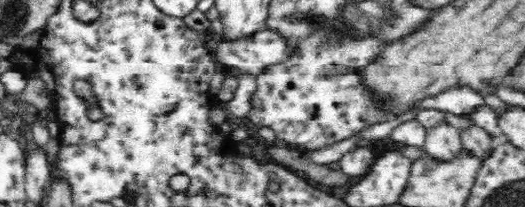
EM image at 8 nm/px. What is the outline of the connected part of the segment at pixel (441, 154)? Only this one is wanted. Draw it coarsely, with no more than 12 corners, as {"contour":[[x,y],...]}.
{"contour":[[448,123],[429,128],[423,150],[436,162],[464,152],[461,134]]}

